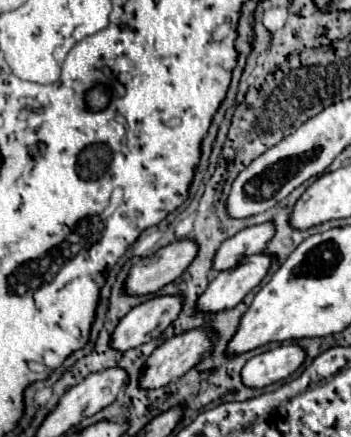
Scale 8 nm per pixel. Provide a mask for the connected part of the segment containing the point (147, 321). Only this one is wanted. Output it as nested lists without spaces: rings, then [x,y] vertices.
[[[154,297],[138,307],[134,307],[116,325],[110,347],[116,351],[128,351],[140,347],[150,339],[162,335],[162,331],[178,317],[182,309],[180,297]]]

